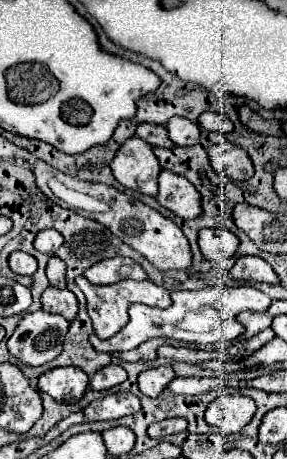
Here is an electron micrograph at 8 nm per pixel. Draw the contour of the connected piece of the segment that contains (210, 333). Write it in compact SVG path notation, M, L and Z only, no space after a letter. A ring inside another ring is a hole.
M209 286L195 292L171 292L173 304L165 310L151 308L145 304L131 304L129 308L129 322L111 338L101 340L95 334L89 336L93 348L97 352L123 352L131 350L151 338L175 338L183 342L195 342L195 344L215 344L215 342L227 342L235 340L239 334L243 334L243 326L235 320L239 312L251 310L251 312L263 312L269 308L271 298L263 294L261 290L255 290L253 286Z

